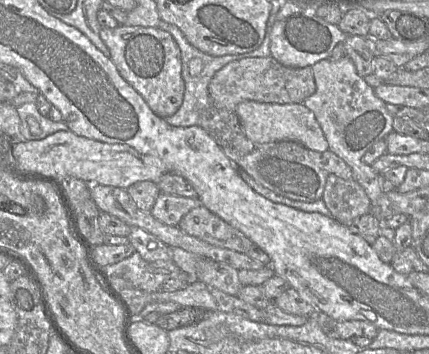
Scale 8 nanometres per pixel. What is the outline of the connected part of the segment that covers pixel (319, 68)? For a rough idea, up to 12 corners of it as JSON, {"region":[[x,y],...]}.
{"region":[[350,57],[311,68],[329,150],[373,206],[385,178],[363,155],[394,117]]}

